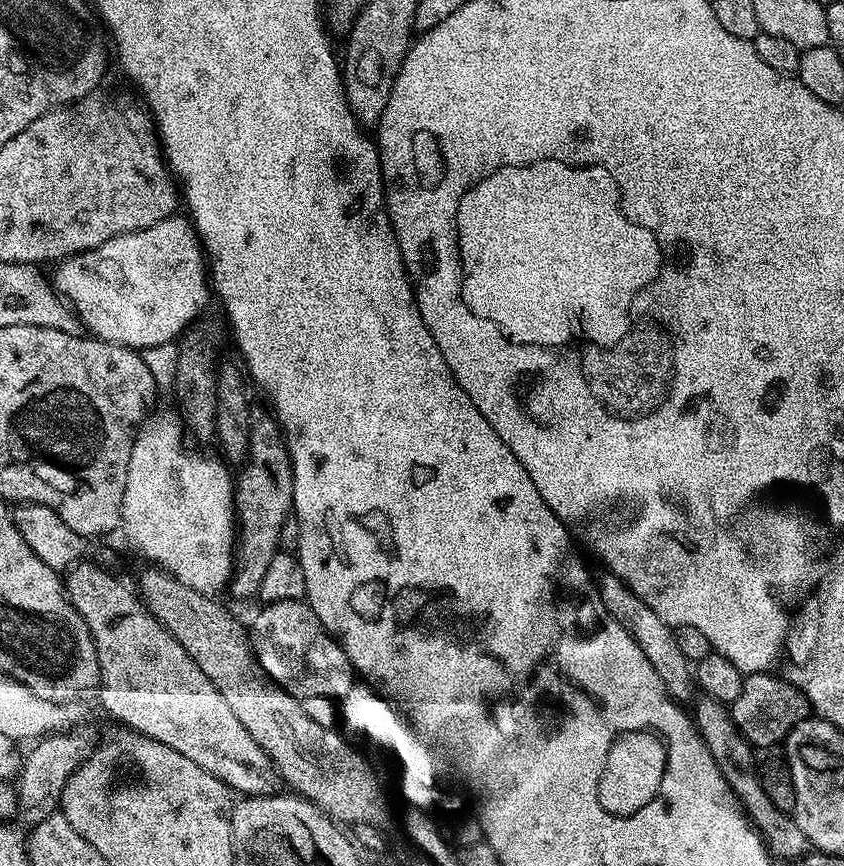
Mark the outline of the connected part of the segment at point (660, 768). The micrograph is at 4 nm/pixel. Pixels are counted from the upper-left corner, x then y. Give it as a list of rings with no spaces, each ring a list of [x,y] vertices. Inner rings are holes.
[[[621,732],[608,746],[602,757],[604,769],[599,769],[596,793],[602,806],[615,816],[629,816],[656,797],[660,792],[662,774],[666,770],[668,753],[659,736],[643,732]]]

